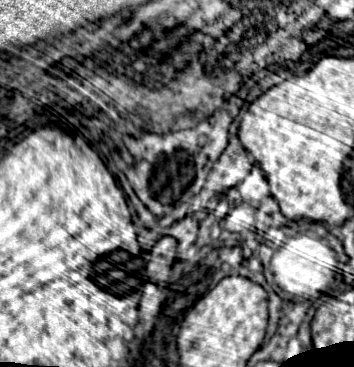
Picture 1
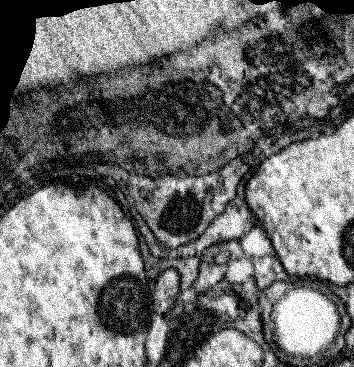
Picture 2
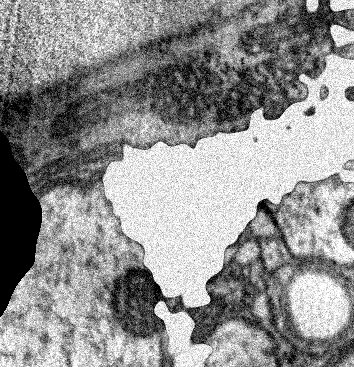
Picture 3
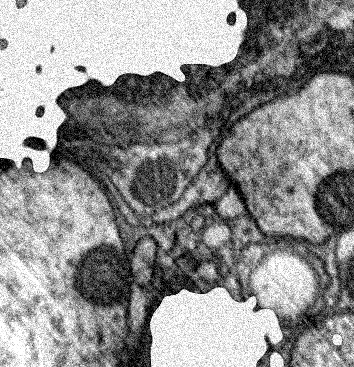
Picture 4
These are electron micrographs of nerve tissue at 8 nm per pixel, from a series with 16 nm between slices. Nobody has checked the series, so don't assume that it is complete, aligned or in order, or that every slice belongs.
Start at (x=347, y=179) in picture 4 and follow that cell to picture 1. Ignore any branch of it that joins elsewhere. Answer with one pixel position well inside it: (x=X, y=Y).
(x=335, y=135)

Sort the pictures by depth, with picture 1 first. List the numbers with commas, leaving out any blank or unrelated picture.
1, 4, 2, 3

